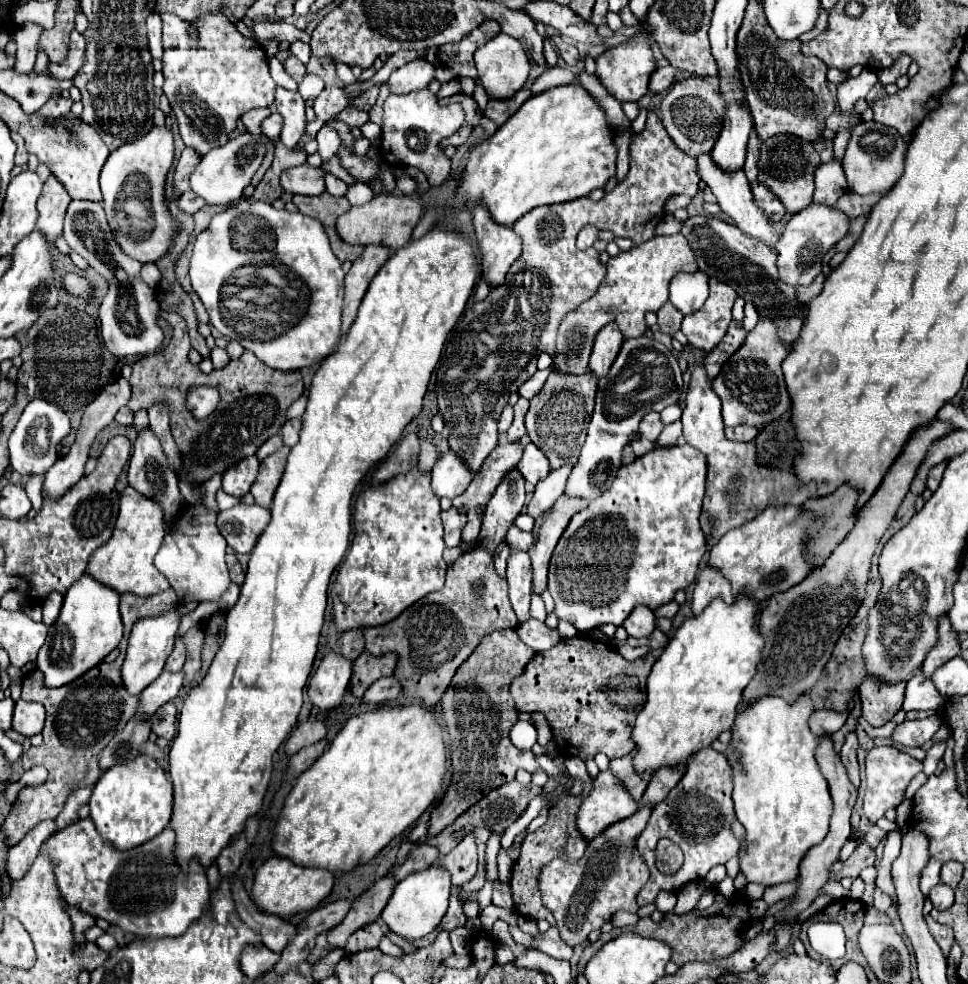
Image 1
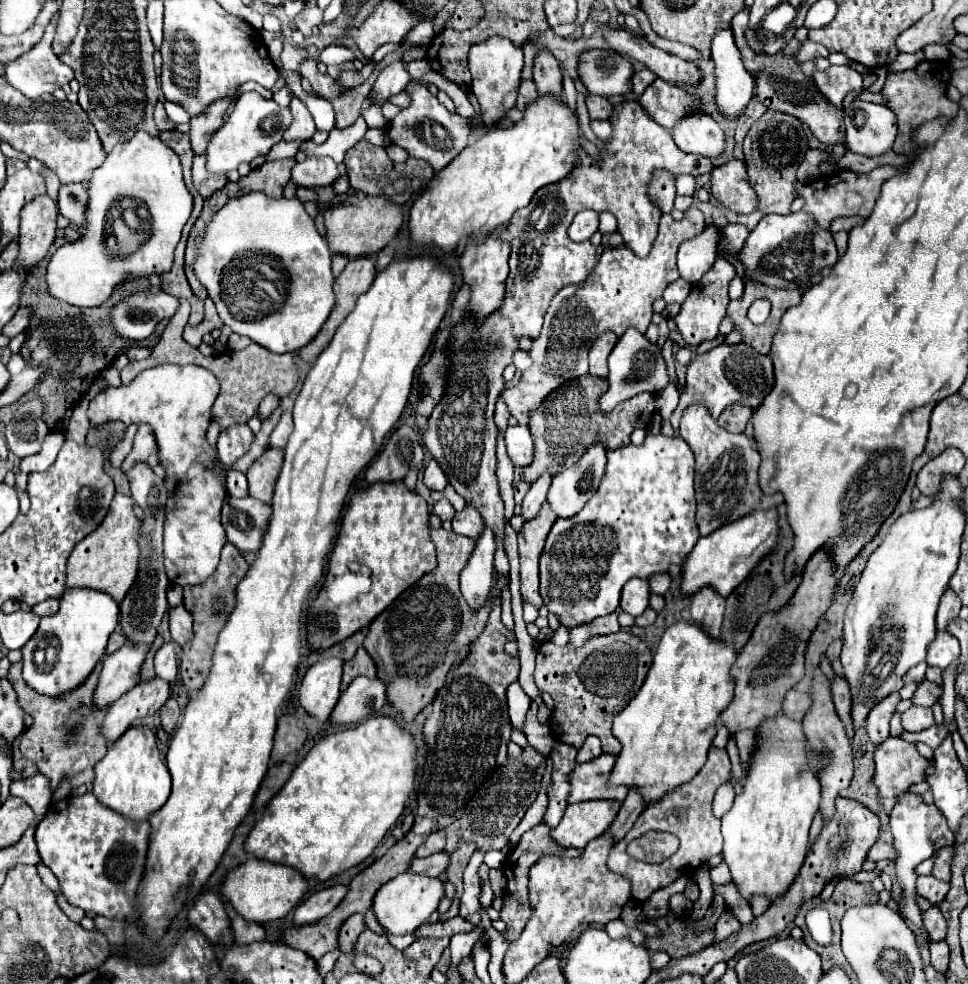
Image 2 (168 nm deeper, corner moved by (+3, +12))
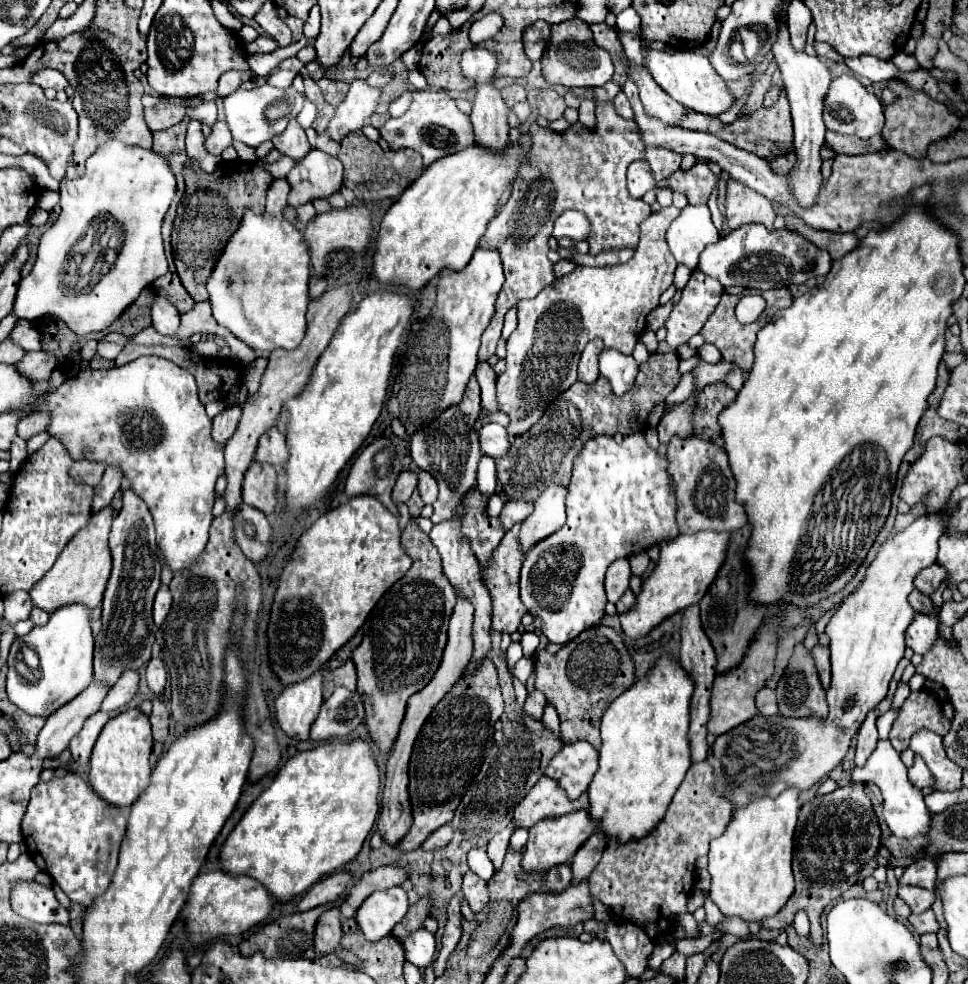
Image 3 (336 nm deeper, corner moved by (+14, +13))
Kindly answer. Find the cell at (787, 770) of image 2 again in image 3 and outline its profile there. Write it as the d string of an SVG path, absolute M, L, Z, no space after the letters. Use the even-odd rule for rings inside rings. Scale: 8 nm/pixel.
M796 788L784 790L778 798L758 798L750 796L750 804L744 808L736 808L732 820L728 822L726 832L710 842L708 852L708 872L710 872L710 900L720 908L724 916L740 916L744 922L762 922L778 914L778 910L788 902L794 892L792 878L792 846L794 846L794 828L798 820L798 792Z

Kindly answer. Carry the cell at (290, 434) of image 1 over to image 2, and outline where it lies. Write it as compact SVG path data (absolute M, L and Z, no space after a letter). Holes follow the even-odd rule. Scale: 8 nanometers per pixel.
M283 411L281 421L277 423L277 427L275 427L273 433L271 433L269 445L271 445L271 447L281 447L281 449L283 449L283 447L287 445L287 439L289 439L291 431L293 431L293 417L291 417L289 411Z

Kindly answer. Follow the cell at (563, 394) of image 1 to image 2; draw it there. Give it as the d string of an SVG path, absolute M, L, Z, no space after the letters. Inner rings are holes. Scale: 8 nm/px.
M585 375L579 379L573 379L571 383L565 383L557 391L553 391L535 411L531 411L529 419L529 431L535 443L535 459L529 467L523 469L523 481L533 483L539 479L543 471L551 471L553 475L559 473L565 467L571 467L581 459L587 445L593 443L593 439L601 439L605 447L625 447L629 445L629 435L633 429L641 427L647 429L649 421L655 413L655 395L651 393L639 393L633 399L621 403L621 407L615 407L613 413L603 415L597 407L597 399L601 393L607 391L607 381L603 377Z

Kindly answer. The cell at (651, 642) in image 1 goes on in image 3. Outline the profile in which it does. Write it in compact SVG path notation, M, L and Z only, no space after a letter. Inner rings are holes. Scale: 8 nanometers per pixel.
M628 589L625 594L621 597L618 603L615 605L618 614L627 612L636 602L635 595Z

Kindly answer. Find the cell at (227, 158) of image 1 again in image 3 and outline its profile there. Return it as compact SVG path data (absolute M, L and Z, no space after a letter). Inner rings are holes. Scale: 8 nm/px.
M260 84L258 88L252 88L252 90L238 88L234 94L226 96L224 98L224 112L226 112L226 122L230 126L232 138L256 148L258 144L272 140L274 136L284 132L288 122L292 118L296 118L298 112L302 110L302 104L304 104L304 94L300 94L294 86L280 90L276 86Z

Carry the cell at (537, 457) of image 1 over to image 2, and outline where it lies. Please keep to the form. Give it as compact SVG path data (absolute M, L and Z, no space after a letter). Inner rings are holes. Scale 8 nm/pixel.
M525 425L507 427L505 443L507 443L507 453L515 467L527 467L533 463L533 441Z

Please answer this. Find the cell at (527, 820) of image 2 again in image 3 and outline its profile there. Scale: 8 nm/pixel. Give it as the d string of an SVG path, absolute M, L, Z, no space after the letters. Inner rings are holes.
M508 824L502 832L498 832L498 834L488 842L488 850L486 850L486 852L488 852L488 856L490 856L490 860L492 860L492 864L494 864L496 870L502 868L502 862L504 862L506 850L508 850L508 840L510 840L512 832L514 832L514 824Z

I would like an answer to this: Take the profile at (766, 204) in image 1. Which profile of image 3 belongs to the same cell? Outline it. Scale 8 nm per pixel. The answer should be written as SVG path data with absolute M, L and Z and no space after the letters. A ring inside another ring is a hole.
M706 162L694 164L690 170L676 170L668 176L668 186L688 198L688 204L706 204L710 192L714 190L716 178L706 166Z

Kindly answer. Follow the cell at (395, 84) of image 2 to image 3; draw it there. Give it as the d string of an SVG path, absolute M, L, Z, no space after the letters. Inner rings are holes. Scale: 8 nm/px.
M354 80L344 102L336 108L336 114L326 128L328 138L340 144L348 134L358 132L364 122L368 122L368 118L374 114L378 106L378 96L378 88L368 86L364 80Z

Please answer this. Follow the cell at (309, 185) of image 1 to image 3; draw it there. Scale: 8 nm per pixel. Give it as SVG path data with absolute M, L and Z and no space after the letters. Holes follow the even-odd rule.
M312 150L286 176L292 194L288 206L302 206L318 198L330 198L342 188L342 162L320 150Z

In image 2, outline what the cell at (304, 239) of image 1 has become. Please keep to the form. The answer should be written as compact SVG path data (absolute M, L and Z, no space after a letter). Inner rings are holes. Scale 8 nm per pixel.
M258 191L229 199L207 223L193 271L213 299L221 321L229 325L231 331L247 335L257 345L279 355L299 351L311 343L335 305L331 251L297 197L273 199Z

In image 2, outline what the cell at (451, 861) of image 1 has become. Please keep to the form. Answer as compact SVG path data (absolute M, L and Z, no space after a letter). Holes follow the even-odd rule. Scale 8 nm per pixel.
M439 851L435 855L429 855L429 857L423 857L423 859L413 859L409 871L429 875L429 877L439 877L441 873L447 871L449 861L451 861L451 853Z

